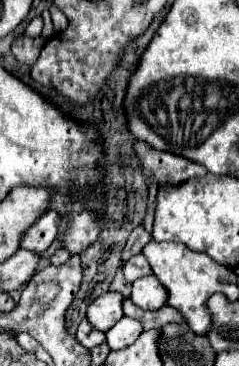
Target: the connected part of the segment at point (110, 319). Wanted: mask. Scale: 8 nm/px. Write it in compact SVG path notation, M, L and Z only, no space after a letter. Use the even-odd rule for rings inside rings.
M108 291L100 297L96 297L86 311L86 319L100 331L108 331L112 325L116 325L124 313L122 313L122 301L124 297L120 293Z

